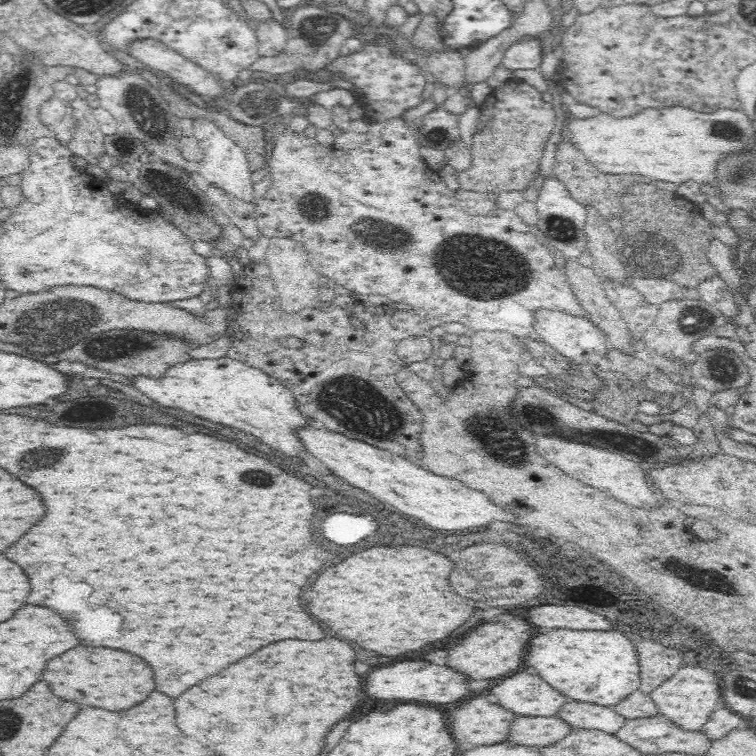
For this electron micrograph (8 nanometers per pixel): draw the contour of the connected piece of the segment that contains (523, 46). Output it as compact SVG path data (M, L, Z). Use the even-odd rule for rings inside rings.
M529 39L516 42L506 50L500 66L506 70L534 70L541 64L541 43L538 39Z

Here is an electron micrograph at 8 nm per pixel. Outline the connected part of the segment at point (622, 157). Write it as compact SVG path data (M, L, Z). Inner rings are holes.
M670 106L670 108L644 108L638 114L626 118L612 118L612 115L600 114L592 118L574 118L571 115L564 122L565 140L570 142L578 152L582 152L588 162L598 166L599 170L610 174L644 174L656 180L680 184L682 180L694 182L710 182L714 178L713 166L724 158L738 154L730 150L738 150L740 146L752 144L752 126L748 116L740 110L718 110L714 114L702 114L690 108Z

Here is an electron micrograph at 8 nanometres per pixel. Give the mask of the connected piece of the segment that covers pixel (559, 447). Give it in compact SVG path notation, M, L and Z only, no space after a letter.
M536 436L536 452L544 460L550 460L564 474L568 474L568 476L584 482L596 490L610 494L612 498L616 498L628 506L651 508L656 504L662 504L662 502L658 502L660 497L650 490L648 482L644 478L646 467L641 467L639 463L624 458L616 451L610 452L602 447L576 442L568 438Z

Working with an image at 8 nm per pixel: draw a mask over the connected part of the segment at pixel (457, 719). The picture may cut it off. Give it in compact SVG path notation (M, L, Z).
M478 695L460 699L457 704L448 710L448 730L452 738L462 740L468 746L506 740L509 724L516 715L490 698Z

